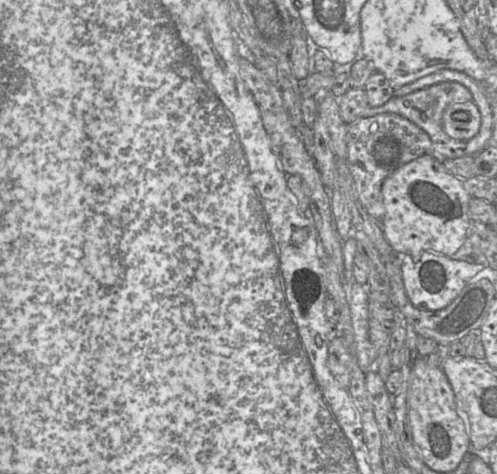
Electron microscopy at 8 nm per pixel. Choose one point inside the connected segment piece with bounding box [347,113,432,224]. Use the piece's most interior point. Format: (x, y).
(377, 146)

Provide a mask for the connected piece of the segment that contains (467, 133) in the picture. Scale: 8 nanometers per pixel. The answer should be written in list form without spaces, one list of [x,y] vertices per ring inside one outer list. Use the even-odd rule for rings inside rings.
[[[473,101],[449,105],[442,117],[445,133],[456,140],[469,140],[480,129],[481,115]]]

